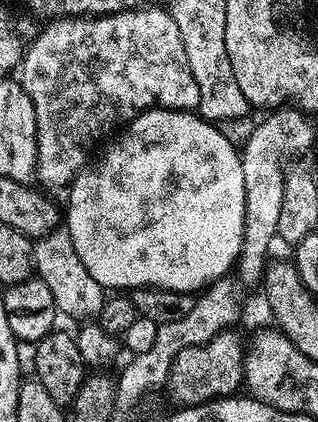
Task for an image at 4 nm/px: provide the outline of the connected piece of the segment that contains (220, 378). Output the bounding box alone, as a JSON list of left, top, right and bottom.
[169,329,247,405]

